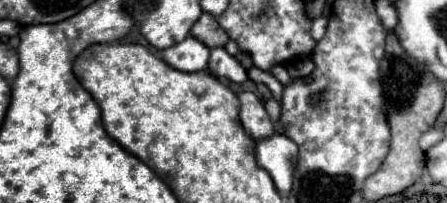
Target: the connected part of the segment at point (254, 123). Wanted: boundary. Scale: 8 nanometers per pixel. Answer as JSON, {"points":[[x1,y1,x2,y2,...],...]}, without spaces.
{"points":[[241,92,239,100,241,100,239,118,241,118,241,124,245,126,245,130,249,132,249,136,255,140,271,136,275,132,275,128,263,108,261,98,253,92]]}

